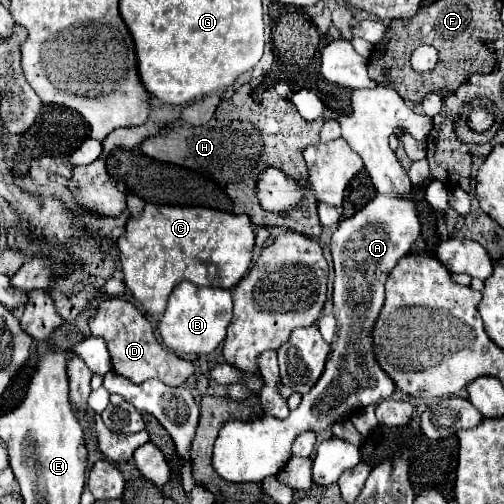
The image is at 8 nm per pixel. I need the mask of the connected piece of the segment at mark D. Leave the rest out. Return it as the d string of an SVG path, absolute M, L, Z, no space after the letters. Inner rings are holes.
M118 298L104 300L98 306L96 316L90 318L90 332L94 336L100 336L106 340L114 370L120 376L132 380L134 384L142 384L150 378L158 378L168 386L182 386L194 374L192 362L166 350L156 340L156 336L152 334L152 324L146 320L146 316L132 302L118 300Z

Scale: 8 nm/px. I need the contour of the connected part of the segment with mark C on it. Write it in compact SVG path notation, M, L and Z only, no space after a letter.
M146 204L140 216L134 216L126 224L126 236L118 238L120 264L124 264L124 280L132 296L144 306L150 316L162 316L166 310L168 296L174 286L184 280L194 282L196 286L208 288L234 288L250 270L252 252L254 252L254 224L244 214L220 212L204 206L164 206L164 204Z

